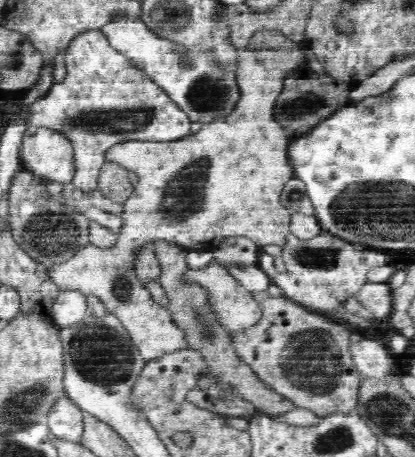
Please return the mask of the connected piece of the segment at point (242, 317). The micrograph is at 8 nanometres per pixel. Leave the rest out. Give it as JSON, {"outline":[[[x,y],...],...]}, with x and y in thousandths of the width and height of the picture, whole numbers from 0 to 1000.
{"outline":[[[518,565],[492,586],[458,586],[443,600],[443,608],[458,613],[458,617],[480,617],[482,621],[499,624],[508,632],[513,672],[520,683],[528,683],[535,711],[549,713],[547,720],[557,735],[595,718],[612,716],[631,700],[631,691],[636,691],[634,674],[627,670],[624,659],[614,654],[610,639],[588,630],[588,624],[578,621],[576,613],[569,613],[569,606],[552,589],[545,589]]]}

